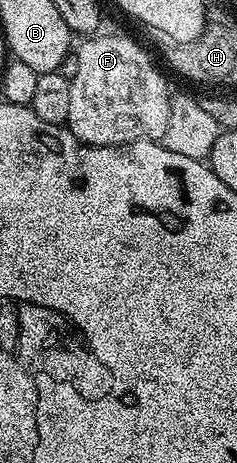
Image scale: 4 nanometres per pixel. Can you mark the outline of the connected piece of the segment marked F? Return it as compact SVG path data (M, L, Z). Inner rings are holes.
M97 33L76 46L75 73L70 76L66 127L80 143L107 147L135 140L161 141L169 123L171 89L148 53L125 35Z

